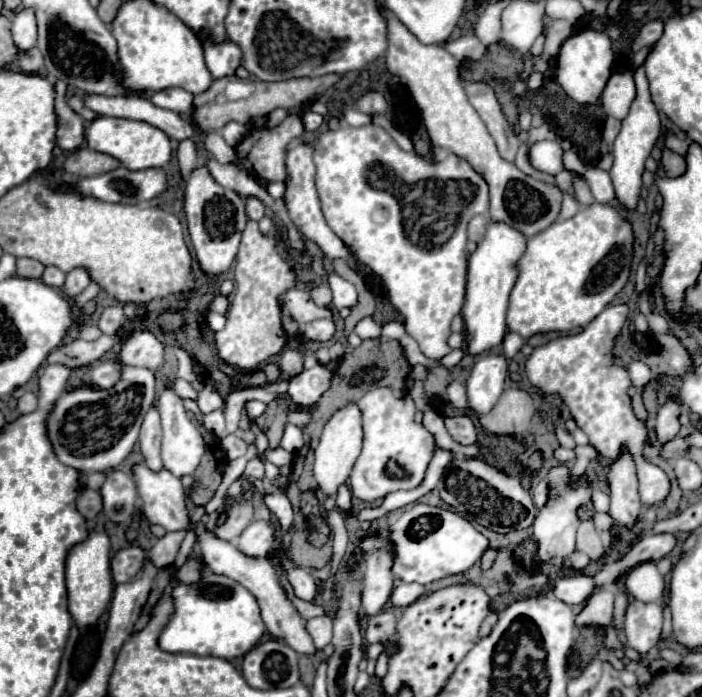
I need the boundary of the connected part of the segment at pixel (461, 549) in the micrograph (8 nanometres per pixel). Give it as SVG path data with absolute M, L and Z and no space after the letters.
M411 505L403 511L391 525L391 543L397 551L397 563L393 563L393 575L405 583L421 583L429 585L449 575L465 573L471 565L475 565L485 549L489 547L489 539L479 533L465 517L431 507L431 505Z

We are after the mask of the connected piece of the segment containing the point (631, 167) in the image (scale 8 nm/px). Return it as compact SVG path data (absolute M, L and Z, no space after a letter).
M639 65L633 69L633 79L635 79L635 87L637 87L637 95L635 101L631 105L629 115L621 121L621 131L613 141L613 167L609 171L613 187L615 187L615 197L617 201L627 209L627 211L635 211L637 209L637 201L641 197L641 175L643 175L643 165L645 159L649 157L653 145L657 143L659 135L661 135L661 119L659 119L659 111L651 99L649 93L649 81L645 75L645 65Z

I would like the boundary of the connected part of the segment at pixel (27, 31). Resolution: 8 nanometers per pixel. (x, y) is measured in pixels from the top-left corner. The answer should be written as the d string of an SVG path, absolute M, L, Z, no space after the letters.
M25 7L13 19L13 41L19 49L31 49L37 45L37 19L35 11Z

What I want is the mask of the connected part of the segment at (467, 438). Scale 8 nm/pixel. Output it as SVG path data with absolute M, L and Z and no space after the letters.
M445 417L445 429L453 437L453 441L461 445L475 445L477 443L477 433L475 425L469 417Z

